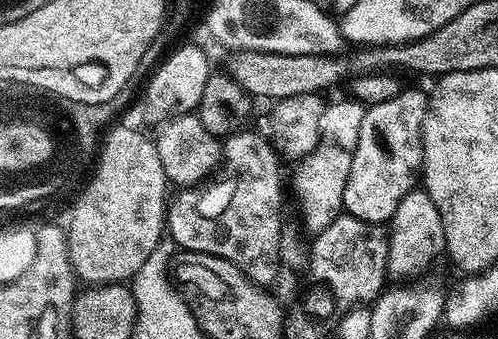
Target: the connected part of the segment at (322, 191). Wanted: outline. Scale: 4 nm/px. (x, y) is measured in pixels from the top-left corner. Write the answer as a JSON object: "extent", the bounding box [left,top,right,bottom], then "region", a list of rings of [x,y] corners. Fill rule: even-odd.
{"extent":[295,101,364,233],"region":[[[354,101],[347,103],[328,102],[321,117],[320,133],[324,140],[304,159],[299,160],[295,171],[295,199],[299,202],[299,215],[303,218],[304,232],[318,233],[333,222],[343,211],[343,194],[349,181],[351,151],[359,140],[359,130],[363,120],[364,106]],[[327,139],[331,143],[327,143]],[[339,143],[347,143],[343,148]]]}

